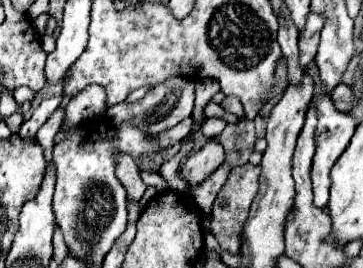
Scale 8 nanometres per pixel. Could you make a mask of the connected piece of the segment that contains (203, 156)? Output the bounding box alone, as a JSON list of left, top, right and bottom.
[180,139,224,187]

